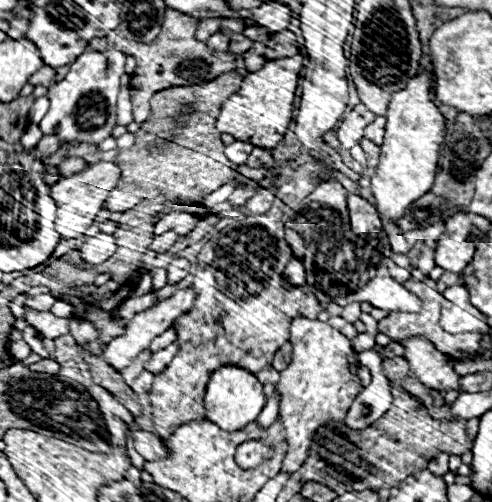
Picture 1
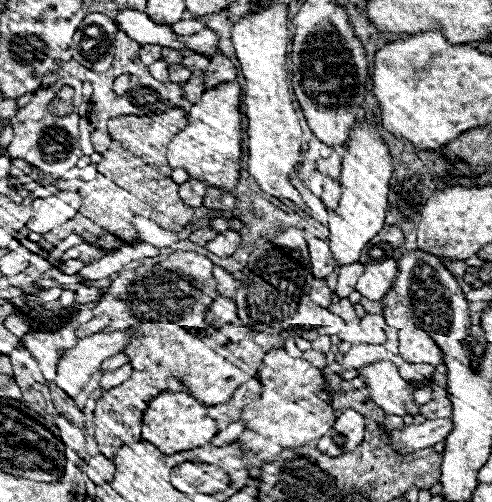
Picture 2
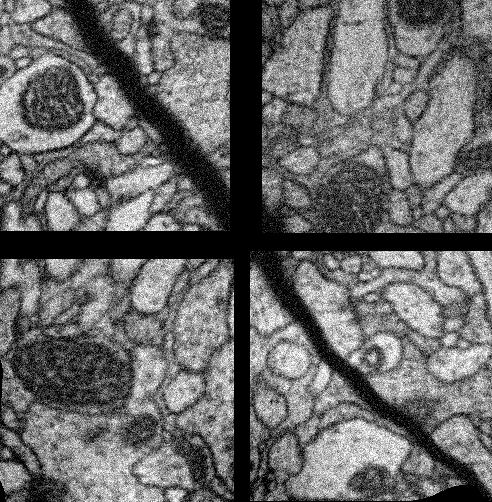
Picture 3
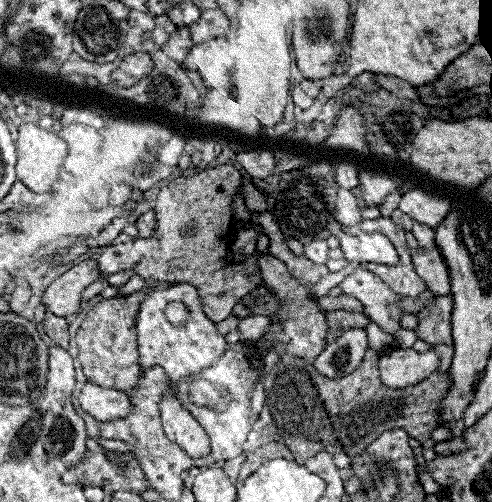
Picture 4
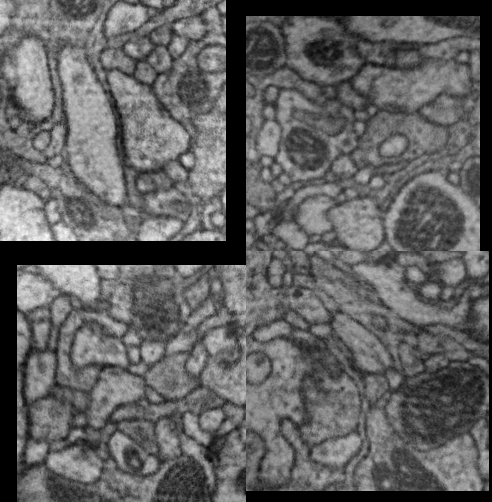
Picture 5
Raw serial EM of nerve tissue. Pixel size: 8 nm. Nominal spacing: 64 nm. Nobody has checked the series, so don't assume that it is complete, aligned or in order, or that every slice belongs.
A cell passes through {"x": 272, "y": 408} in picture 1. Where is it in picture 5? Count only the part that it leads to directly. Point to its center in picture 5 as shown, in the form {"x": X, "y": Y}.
{"x": 211, "y": 421}

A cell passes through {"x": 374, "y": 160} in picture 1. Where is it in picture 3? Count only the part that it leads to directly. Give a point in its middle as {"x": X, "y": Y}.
{"x": 414, "y": 107}

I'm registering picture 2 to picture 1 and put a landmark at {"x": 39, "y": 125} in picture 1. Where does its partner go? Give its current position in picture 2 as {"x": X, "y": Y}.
{"x": 5, "y": 152}

